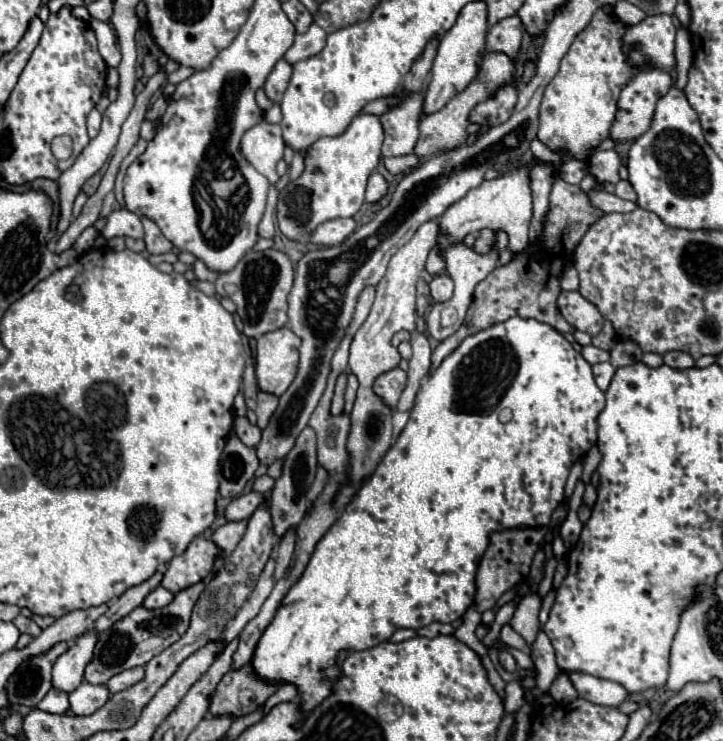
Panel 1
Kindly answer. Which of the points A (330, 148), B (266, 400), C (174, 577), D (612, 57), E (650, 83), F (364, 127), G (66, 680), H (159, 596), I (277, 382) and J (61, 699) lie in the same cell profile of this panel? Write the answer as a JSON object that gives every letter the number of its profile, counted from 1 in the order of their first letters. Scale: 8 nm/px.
{"A":1,"B":2,"C":3,"D":4,"E":5,"F":1,"G":6,"H":7,"I":8,"J":9}

